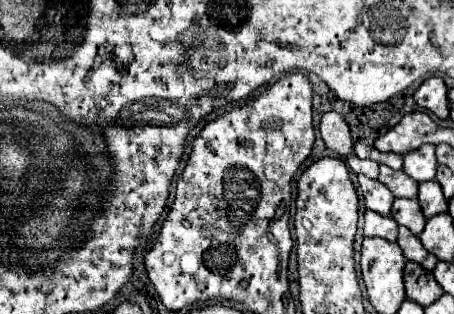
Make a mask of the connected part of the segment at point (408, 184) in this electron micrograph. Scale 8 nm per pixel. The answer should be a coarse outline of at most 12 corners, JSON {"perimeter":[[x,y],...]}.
{"perimeter":[[380,166],[378,180],[398,198],[416,198],[418,182]]}

